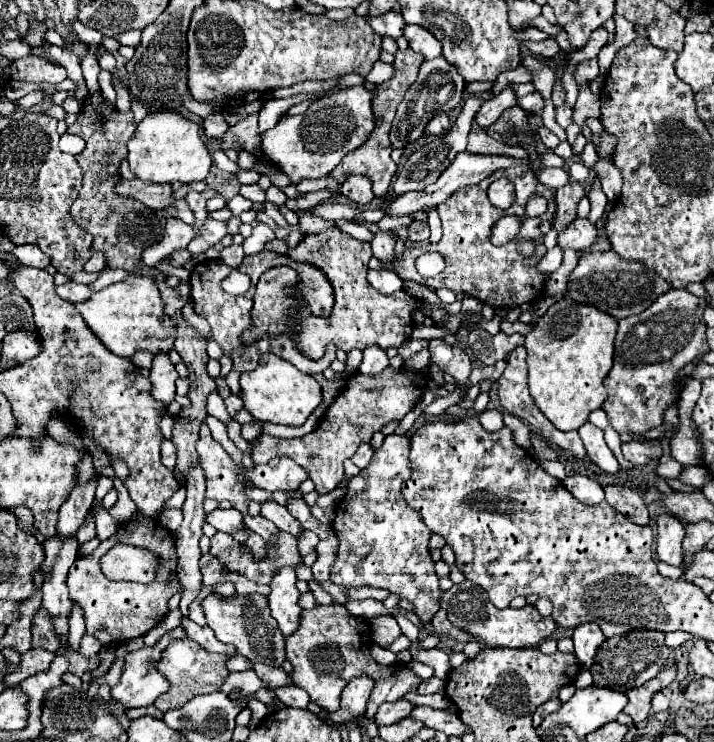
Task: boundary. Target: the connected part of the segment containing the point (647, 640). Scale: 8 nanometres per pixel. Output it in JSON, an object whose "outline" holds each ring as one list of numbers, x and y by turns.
{"outline":[[651,629,631,631,627,641,621,635,611,637,597,649,595,663,593,663,593,669,590,670,593,674,593,685,617,689,617,691,635,689,643,685,645,681,657,677,661,667,669,661,669,653,671,649,665,645,665,633,661,631,651,631]]}

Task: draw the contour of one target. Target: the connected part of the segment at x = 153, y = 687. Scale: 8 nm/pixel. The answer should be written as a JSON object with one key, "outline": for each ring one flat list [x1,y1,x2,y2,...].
{"outline":[[177,627,163,635,155,645,143,645,139,651,135,651,135,663,127,663,119,683,111,687,113,699,129,709,153,705,159,695,169,691,169,681,157,671,157,661,161,661,161,653,171,643,171,639,181,637,185,637,185,631,183,627]]}

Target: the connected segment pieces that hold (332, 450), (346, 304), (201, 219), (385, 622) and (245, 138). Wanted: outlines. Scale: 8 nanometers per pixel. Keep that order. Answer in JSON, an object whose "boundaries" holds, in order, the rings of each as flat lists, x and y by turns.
{"boundaries":[[[429,365,425,371,393,369,387,367,379,375,353,373,347,377,341,393,329,405,321,423,307,435,297,439,279,439,271,435,257,437,257,449,253,449,255,463,269,463,273,457,289,457,303,469,307,469,309,479,315,483,319,495,331,493,343,479,343,463,349,459,361,443,369,443,373,433,377,433,389,421,401,421,421,399,423,391,433,379,443,385,443,371,437,365]],[[331,227,323,233,307,235,297,247,289,249,287,253,293,261,305,261,317,265,333,285,333,313,325,319,333,329,333,343,337,349,351,351,351,349,365,349,367,345,377,343,381,349,399,347,403,341,411,337,411,311,417,307,425,307,433,311,433,319,441,321,447,313,427,305,419,299,413,299,405,289,399,295,381,295,373,287,367,285,367,263,371,259,371,245,363,241,355,241,351,235,343,233,339,227]],[[211,188,205,189,203,193,197,193,197,191,189,191,189,193,187,193,185,199,187,199,191,211,195,213,195,225,193,225,195,231,207,221,209,213,207,213,206,203,208,199,215,197,215,195,217,195,217,193]],[[383,615,383,617,371,619,371,635,373,635,375,643,387,645,387,643,393,643,395,637,401,635,401,629,391,615]],[[257,113,245,117,237,125,229,127,227,133,225,133,225,137,223,137,223,141,213,141,213,139,209,141,209,145,213,147,213,151,217,151,217,149,225,151,229,147,237,149,239,143,243,143,243,147,261,161,261,157,259,157,261,155,259,153,259,143,261,141,259,141,259,129,257,129]]]}

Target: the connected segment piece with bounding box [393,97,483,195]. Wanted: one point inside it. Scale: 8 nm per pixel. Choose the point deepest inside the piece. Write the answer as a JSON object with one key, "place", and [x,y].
{"place":[423,167]}

